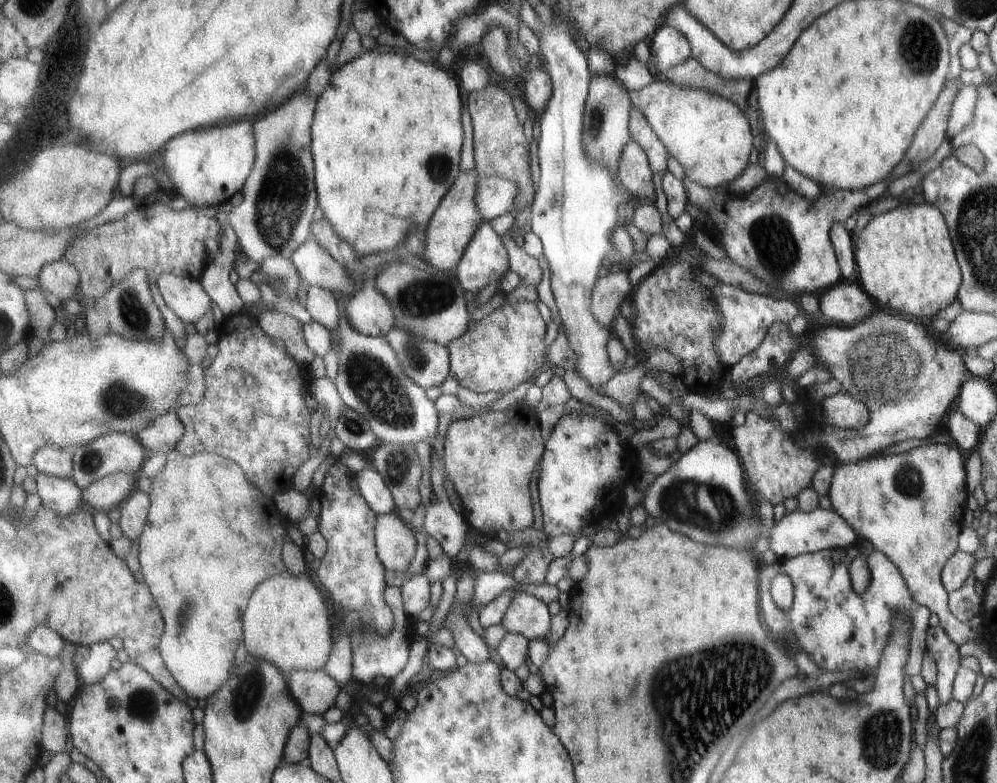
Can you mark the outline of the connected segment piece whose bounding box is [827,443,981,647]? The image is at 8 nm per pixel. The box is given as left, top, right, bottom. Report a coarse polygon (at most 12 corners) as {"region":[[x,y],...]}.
{"region":[[924,444],[833,466],[831,510],[899,572],[957,647],[940,573],[965,455]]}

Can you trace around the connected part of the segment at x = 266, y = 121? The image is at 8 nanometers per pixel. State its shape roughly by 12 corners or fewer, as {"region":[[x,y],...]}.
{"region":[[316,99],[253,120],[255,165],[231,214],[257,265],[291,259],[319,204]]}

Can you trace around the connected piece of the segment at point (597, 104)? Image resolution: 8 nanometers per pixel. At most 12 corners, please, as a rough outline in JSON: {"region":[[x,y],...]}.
{"region":[[613,74],[592,76],[585,148],[619,174],[632,141],[632,95]]}

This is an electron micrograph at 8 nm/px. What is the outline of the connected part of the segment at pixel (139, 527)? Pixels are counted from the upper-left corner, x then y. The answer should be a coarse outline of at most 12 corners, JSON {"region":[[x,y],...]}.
{"region":[[135,488],[122,503],[121,529],[138,540],[151,510],[150,496]]}

